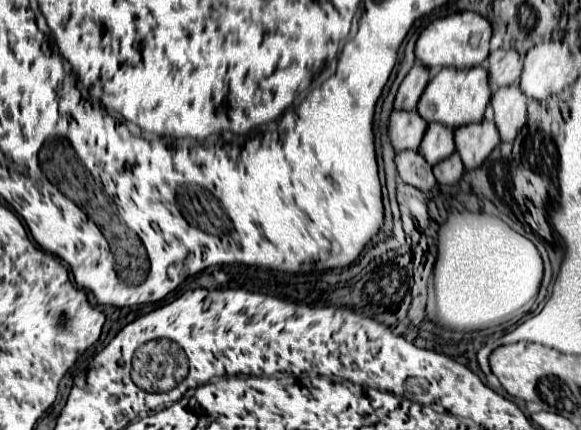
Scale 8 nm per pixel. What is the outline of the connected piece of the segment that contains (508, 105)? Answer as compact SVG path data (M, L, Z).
M510 85L510 87L500 87L498 91L494 91L490 105L494 109L496 125L498 125L496 117L502 117L500 125L498 125L500 137L502 139L512 139L514 135L510 131L514 131L514 129L508 129L508 127L516 125L516 123L518 123L518 127L522 127L526 123L528 99L524 97L524 93L520 93L518 85Z

